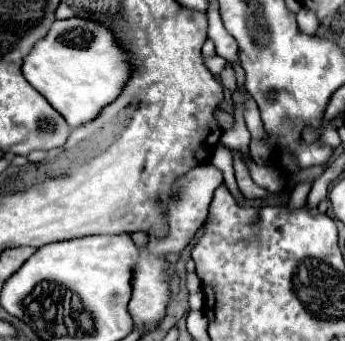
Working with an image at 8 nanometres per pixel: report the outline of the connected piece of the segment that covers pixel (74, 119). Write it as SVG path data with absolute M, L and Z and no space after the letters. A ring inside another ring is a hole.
M92 19L54 21L50 33L34 45L22 65L28 83L46 97L46 101L76 129L94 121L98 113L110 105L130 81L130 53L114 39L110 27Z

